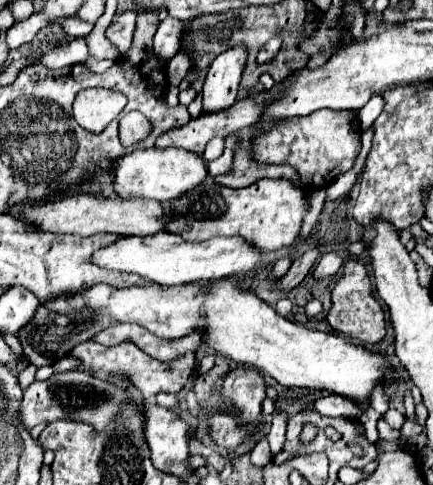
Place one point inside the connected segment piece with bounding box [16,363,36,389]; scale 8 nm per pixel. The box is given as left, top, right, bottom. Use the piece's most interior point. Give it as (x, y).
(26, 376)

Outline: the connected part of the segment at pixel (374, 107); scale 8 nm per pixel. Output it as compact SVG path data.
M373 95L368 103L357 112L357 119L361 129L370 127L380 115L384 107L384 100L381 95Z

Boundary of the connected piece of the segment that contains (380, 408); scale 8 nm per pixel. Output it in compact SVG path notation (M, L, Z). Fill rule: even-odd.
M385 385L375 387L369 399L370 406L382 415L389 409L390 397L386 394L385 388Z

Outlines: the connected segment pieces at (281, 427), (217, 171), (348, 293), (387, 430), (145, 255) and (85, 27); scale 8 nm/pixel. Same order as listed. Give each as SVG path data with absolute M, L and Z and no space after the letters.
M284 413L274 415L272 427L270 427L270 433L268 433L268 441L270 441L272 461L274 461L274 457L282 451L282 447L286 443L286 415Z
M234 133L234 135L228 135L228 137L226 137L226 145L224 145L224 153L222 153L218 159L208 161L208 173L210 173L212 177L230 173L230 167L234 165L234 147L236 147L236 145L238 145L236 133Z
M356 259L346 261L344 275L332 289L332 307L328 313L328 323L336 333L346 335L350 339L364 341L364 343L378 343L386 335L384 309L372 297L372 283L370 283L366 267Z
M381 418L377 424L379 438L386 441L395 441L400 438L400 431L391 428L384 420Z
M160 233L150 237L122 237L110 247L98 249L92 255L92 263L98 263L100 267L114 269L114 271L126 271L136 273L140 277L146 277L158 285L182 285L202 279L222 279L232 277L240 273L250 273L258 269L264 263L266 251L258 251L252 243L246 243L240 235L234 237L212 237L208 241L190 243L184 241L178 233Z
M76 15L68 17L68 19L62 19L60 21L60 27L64 33L68 33L70 37L86 37L90 31L92 31L92 23L82 23L82 19L78 19Z

